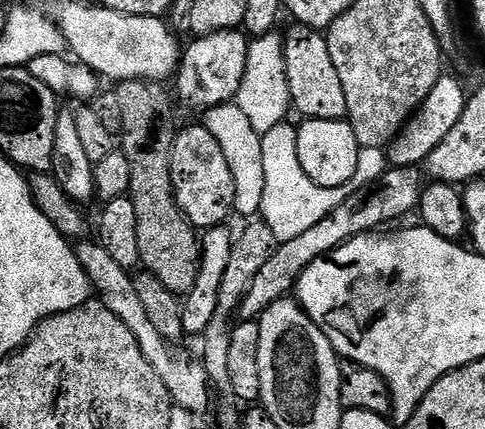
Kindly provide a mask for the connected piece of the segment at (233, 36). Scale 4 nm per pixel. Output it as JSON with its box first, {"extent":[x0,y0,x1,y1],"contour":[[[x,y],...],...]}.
{"extent":[176,29,250,112],"contour":[[[241,29],[225,30],[215,34],[204,34],[193,39],[195,42],[185,47],[179,62],[176,80],[176,98],[194,110],[205,112],[225,102],[233,102],[240,92],[248,63],[250,42]]]}

